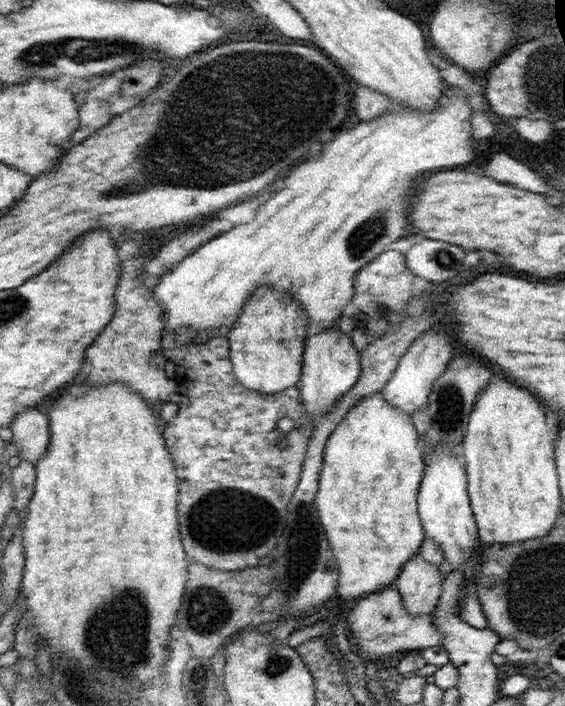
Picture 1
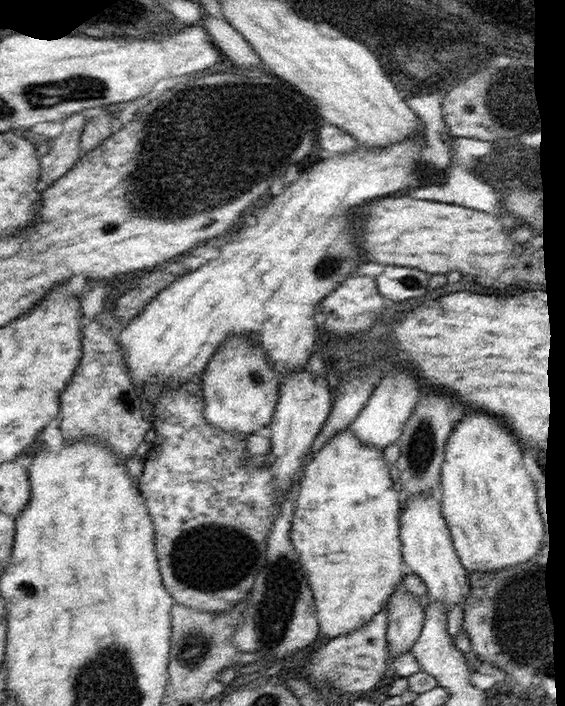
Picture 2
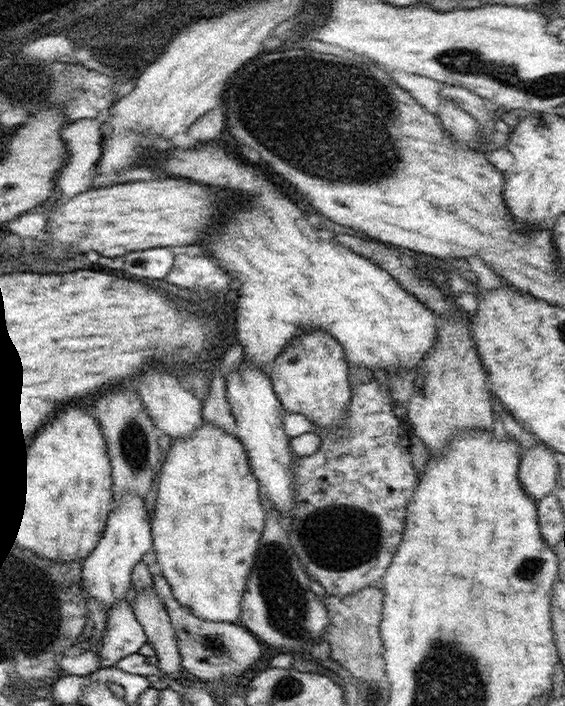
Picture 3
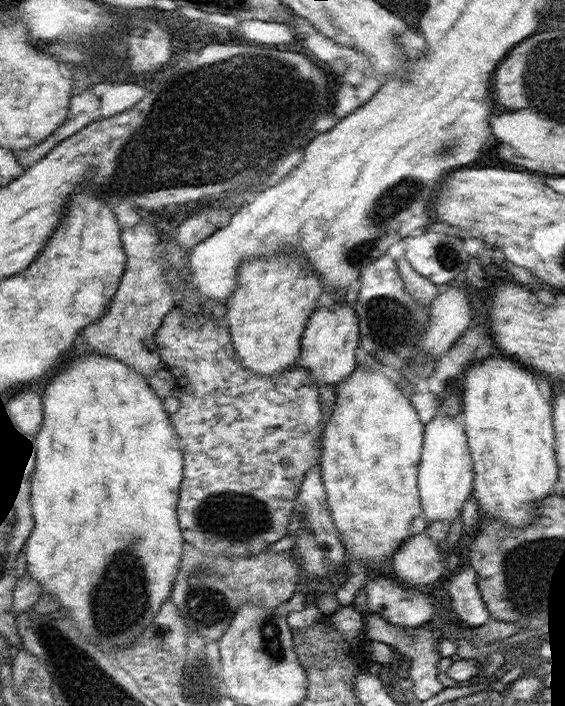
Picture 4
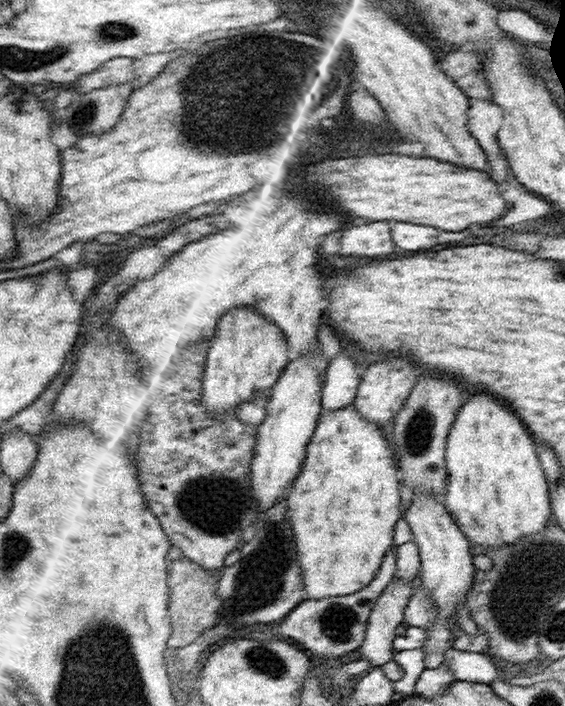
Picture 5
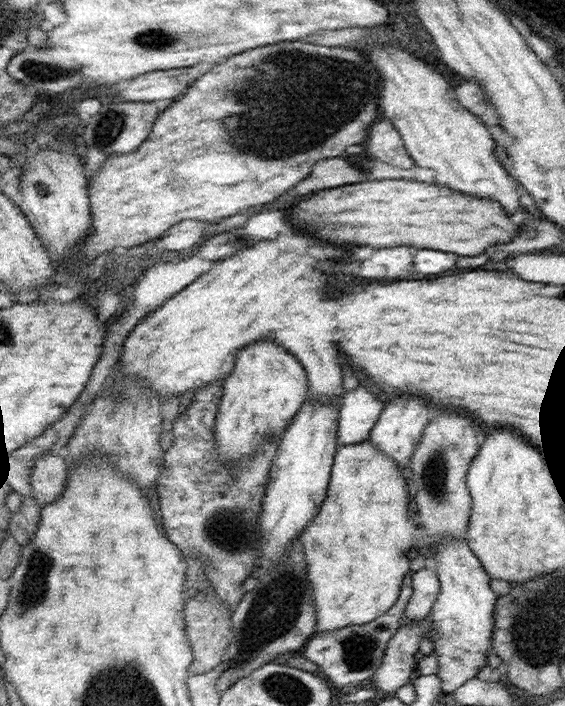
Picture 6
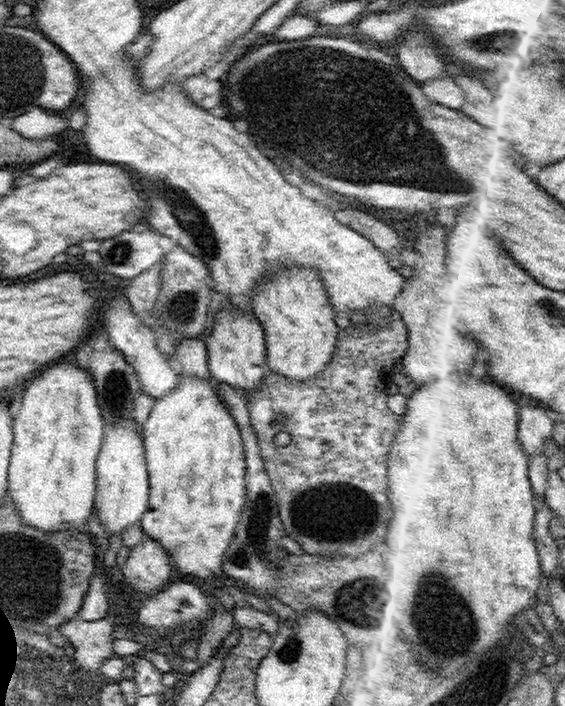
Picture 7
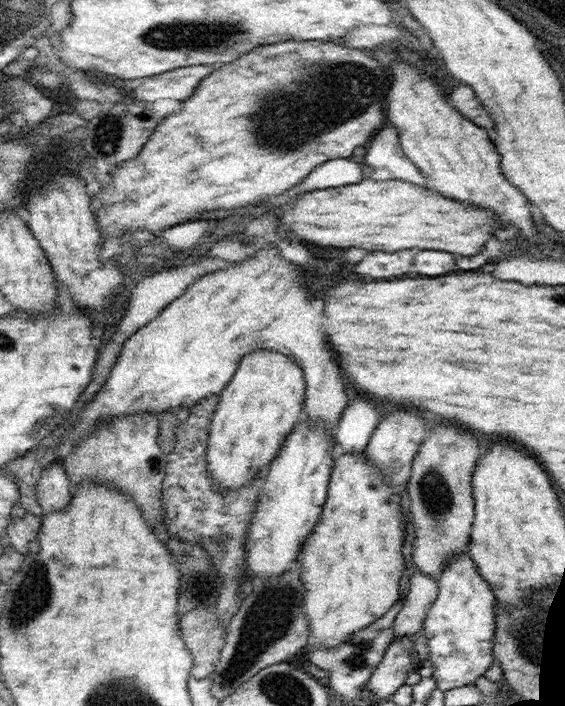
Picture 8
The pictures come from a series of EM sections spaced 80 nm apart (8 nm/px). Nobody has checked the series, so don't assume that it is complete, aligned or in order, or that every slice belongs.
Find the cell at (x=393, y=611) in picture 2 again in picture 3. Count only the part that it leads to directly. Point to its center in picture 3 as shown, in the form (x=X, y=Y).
(x=147, y=609)

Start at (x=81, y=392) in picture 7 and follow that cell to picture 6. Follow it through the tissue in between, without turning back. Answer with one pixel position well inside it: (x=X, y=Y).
(x=517, y=530)

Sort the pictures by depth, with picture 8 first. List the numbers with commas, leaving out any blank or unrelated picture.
8, 6, 5, 3, 2, 1, 7, 4

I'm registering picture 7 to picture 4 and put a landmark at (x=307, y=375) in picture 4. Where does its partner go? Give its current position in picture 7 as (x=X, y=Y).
(x=259, y=370)

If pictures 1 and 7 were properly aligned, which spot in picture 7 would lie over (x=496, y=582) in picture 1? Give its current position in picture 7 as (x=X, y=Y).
(x=70, y=577)

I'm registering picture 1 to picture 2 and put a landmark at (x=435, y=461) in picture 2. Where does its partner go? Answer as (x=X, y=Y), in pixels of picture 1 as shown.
(x=459, y=439)

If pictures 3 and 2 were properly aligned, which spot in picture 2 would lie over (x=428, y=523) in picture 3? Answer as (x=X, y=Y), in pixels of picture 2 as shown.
(x=126, y=548)

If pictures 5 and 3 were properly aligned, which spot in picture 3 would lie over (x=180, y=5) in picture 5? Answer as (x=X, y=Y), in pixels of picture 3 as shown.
(x=387, y=28)

